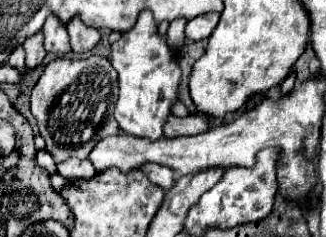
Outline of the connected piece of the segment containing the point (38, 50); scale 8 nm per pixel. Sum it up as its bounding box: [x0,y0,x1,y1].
[22,33,46,69]

